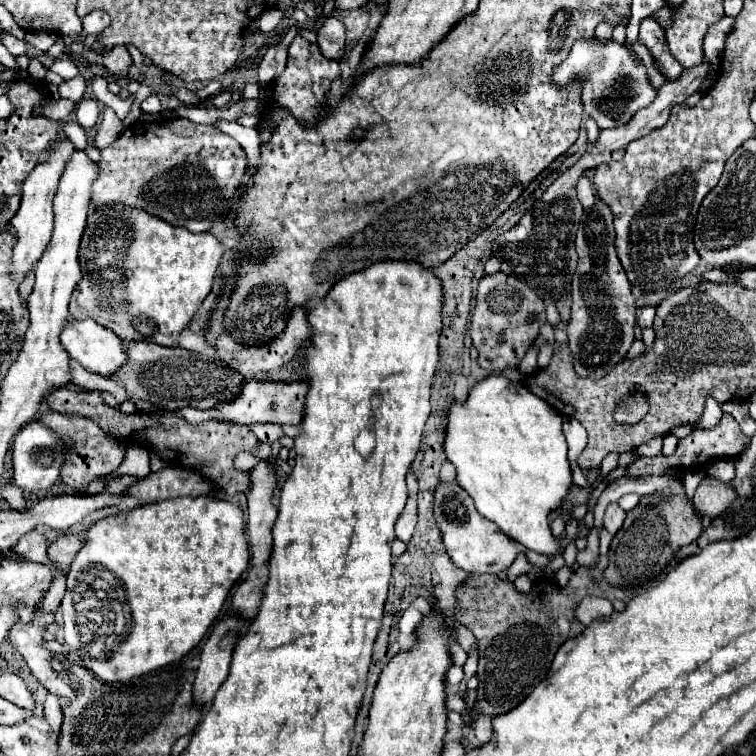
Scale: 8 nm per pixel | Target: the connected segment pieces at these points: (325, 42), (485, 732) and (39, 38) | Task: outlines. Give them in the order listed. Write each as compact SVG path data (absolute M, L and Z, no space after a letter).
M327 17L317 31L317 45L327 59L339 59L345 51L345 25L335 17Z
M475 715L475 723L473 723L473 731L479 743L485 745L489 743L492 737L492 718L489 715Z
M27 31L25 41L31 43L37 51L47 53L47 49L57 41L57 35L55 33L49 33L49 31Z

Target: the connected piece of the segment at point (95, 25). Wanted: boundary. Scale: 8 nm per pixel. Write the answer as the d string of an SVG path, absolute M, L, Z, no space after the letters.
M91 11L83 21L83 31L77 41L84 40L88 35L99 35L109 25L109 15L105 11Z

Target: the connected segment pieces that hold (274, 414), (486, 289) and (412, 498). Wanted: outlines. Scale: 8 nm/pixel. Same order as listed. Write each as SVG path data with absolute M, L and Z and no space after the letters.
M251 379L243 383L237 397L217 403L213 409L217 413L217 419L233 425L257 425L257 423L299 425L299 419L303 415L303 391L307 391L307 383L273 383Z
M493 273L479 279L475 309L471 315L471 339L479 351L479 365L489 373L501 373L503 369L517 369L527 349L539 335L541 325L545 325L545 303L519 279Z
M411 473L407 475L407 489L409 489L407 505L395 523L397 539L401 539L403 543L409 543L409 539L415 531L415 525L417 525L417 479Z

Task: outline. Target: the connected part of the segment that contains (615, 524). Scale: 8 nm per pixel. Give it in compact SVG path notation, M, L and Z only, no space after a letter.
M611 503L605 511L605 529L611 535L615 535L623 527L623 519L625 519L625 511L617 503Z

